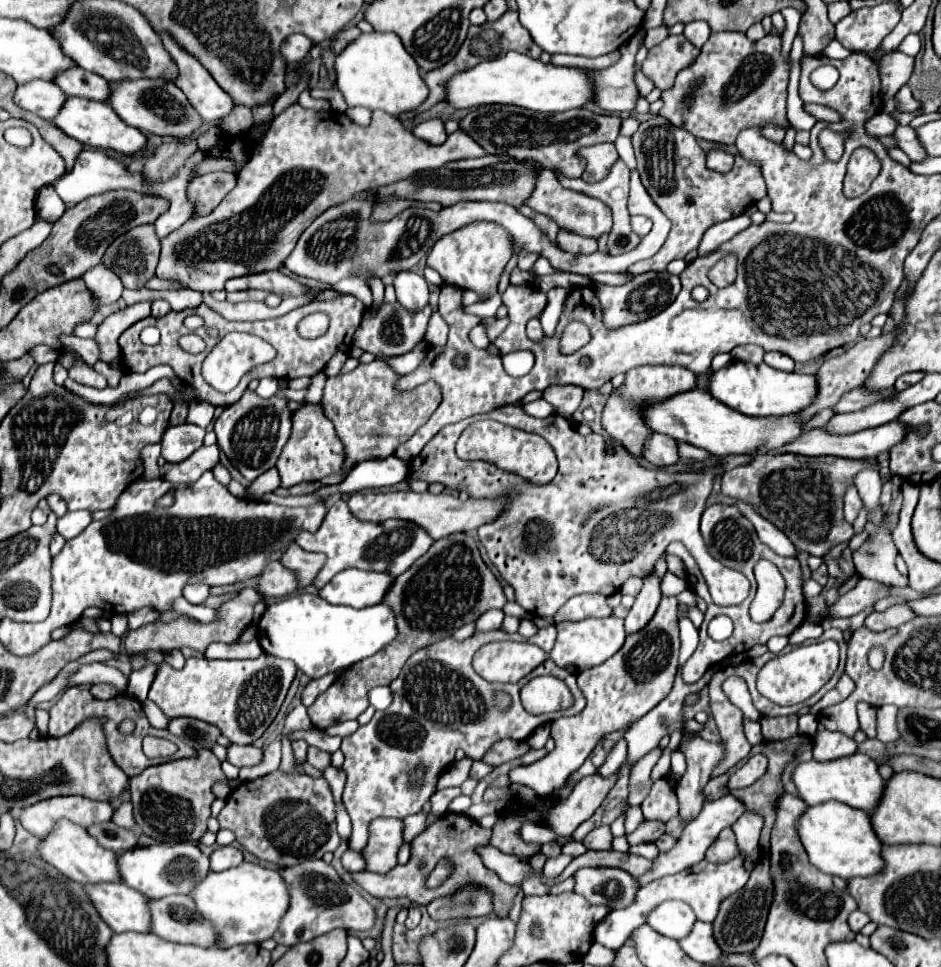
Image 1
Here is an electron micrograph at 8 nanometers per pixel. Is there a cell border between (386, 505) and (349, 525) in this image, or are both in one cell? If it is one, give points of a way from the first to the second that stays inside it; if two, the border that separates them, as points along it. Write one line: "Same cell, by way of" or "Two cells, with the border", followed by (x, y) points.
Two cells, with the border (347, 503), (351, 514), (360, 521), (382, 524), (390, 519), (401, 519), (415, 523), (434, 541)

